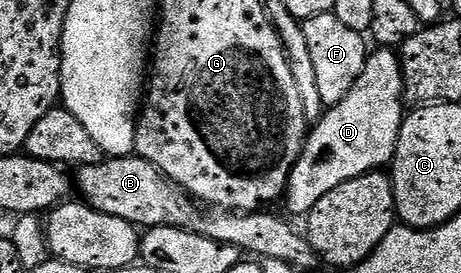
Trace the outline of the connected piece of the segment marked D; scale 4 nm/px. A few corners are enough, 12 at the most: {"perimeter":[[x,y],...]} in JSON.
{"perimeter":[[369,52],[354,87],[307,130],[288,177],[306,215],[383,170],[406,116],[399,56]]}

